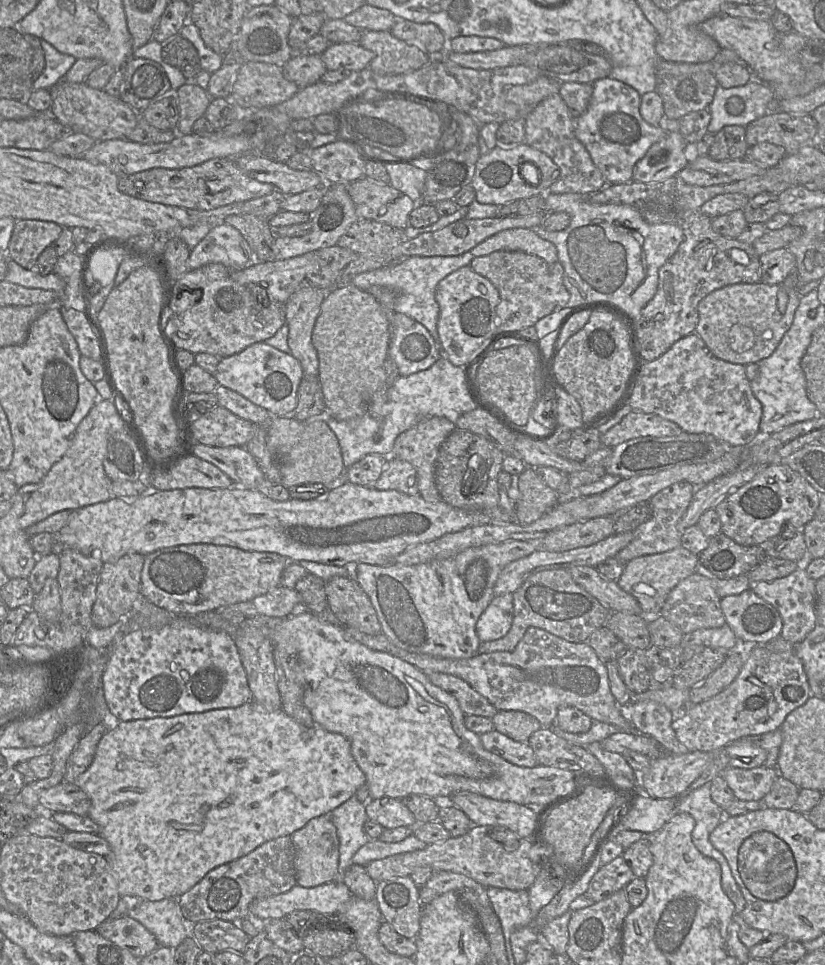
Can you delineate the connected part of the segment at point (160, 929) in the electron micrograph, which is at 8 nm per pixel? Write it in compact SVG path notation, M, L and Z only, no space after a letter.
M165 898L159 901L141 899L137 905L127 911L127 915L145 926L155 936L159 946L175 949L190 935L190 925L181 912L178 898Z

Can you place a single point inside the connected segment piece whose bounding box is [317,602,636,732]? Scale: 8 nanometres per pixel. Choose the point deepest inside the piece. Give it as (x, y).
(544, 672)

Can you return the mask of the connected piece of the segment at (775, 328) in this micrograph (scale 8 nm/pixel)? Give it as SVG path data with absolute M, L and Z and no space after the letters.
M733 284L717 289L698 304L696 333L711 353L723 361L748 365L768 358L790 328L800 296L797 289L781 284Z

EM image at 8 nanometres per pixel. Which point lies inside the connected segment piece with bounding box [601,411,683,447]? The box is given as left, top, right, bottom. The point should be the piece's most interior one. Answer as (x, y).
(636, 424)

